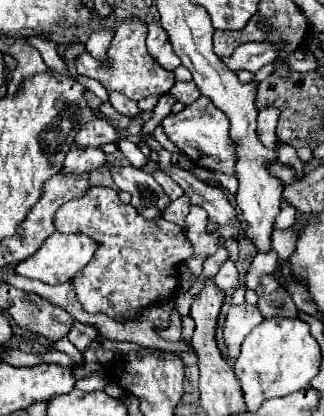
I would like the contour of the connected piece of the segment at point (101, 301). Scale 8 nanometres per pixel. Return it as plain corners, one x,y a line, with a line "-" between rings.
106,186
88,188
82,198
62,204
54,224
58,232
82,232
98,242
92,262
72,280
82,308
90,314
102,312
110,318
122,316
124,322
136,322
148,306
174,298
180,284
178,264
194,254
182,228
176,228
176,224
164,218
142,218
136,208
122,204
118,192

